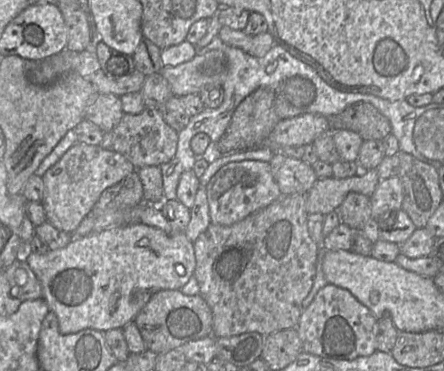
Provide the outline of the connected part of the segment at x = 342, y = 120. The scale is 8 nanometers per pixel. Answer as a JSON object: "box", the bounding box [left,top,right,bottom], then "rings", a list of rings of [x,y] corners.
{"box":[329,101,392,140],"rings":[[[365,101],[352,103],[329,119],[331,131],[351,130],[363,140],[383,140],[392,131],[389,119],[373,104]]]}

